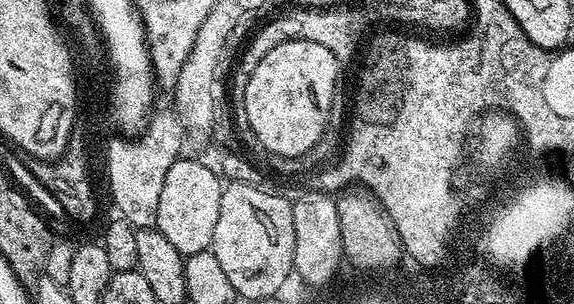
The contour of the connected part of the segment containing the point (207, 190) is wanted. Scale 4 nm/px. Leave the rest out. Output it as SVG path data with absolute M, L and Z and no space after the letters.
M178 158L163 178L163 194L159 198L157 231L184 257L206 251L212 245L215 222L219 222L219 198L223 180L212 167L197 160Z

